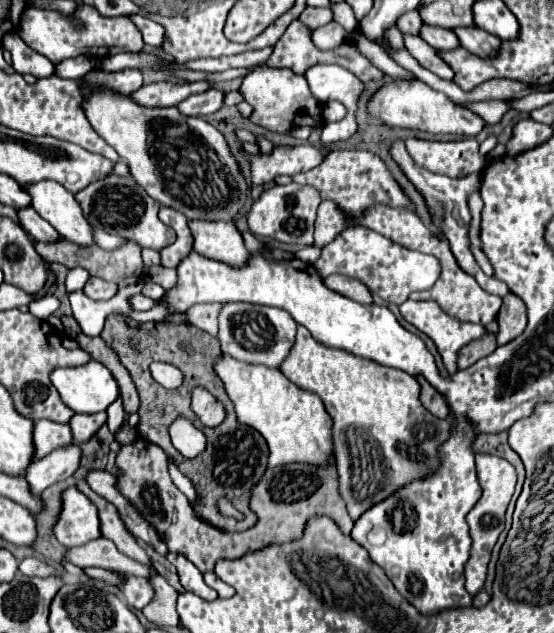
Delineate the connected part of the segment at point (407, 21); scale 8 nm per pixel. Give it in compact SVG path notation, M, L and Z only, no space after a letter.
M410 10L410 12L404 12L404 14L396 20L396 26L398 26L398 30L400 30L402 34L410 32L410 34L416 36L418 30L420 30L420 26L422 26L422 18L420 18L418 10Z

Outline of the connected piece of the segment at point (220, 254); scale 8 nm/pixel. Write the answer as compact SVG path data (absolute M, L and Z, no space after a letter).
M190 220L188 226L192 230L194 250L198 254L210 256L214 260L222 260L230 266L242 266L250 258L242 234L236 230L234 222Z

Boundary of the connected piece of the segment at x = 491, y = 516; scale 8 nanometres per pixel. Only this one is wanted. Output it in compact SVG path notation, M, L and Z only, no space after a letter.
M476 454L476 466L478 466L478 480L482 486L482 498L466 516L468 526L470 526L470 536L472 536L472 550L470 550L470 558L466 562L464 578L466 578L466 590L470 596L478 594L486 582L486 568L490 562L490 552L492 552L500 532L504 530L504 512L508 508L508 502L510 502L510 498L514 494L514 486L516 486L516 470L508 460L496 458L490 454Z

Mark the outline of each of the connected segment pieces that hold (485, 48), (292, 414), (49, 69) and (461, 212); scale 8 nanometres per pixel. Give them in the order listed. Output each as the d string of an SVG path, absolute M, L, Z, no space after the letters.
M454 28L452 30L460 42L462 48L474 52L476 56L482 56L482 58L488 58L488 56L496 56L498 52L498 42L500 38L498 36L492 36L488 32L484 32L482 28Z
M222 354L220 362L214 364L214 370L236 406L238 420L264 436L270 448L270 468L292 462L324 464L334 454L330 440L330 416L314 392L298 388L278 368L238 362L228 354Z
M8 32L2 38L2 46L12 54L12 66L18 74L32 74L36 78L54 74L54 64L28 48L16 32Z
M398 138L398 140L392 140L392 144L390 144L390 154L392 154L394 162L402 168L404 176L406 176L406 178L414 184L414 188L422 194L422 198L424 198L424 202L426 202L426 206L428 206L428 210L430 210L432 220L438 220L438 228L440 228L440 232L444 232L444 238L448 240L450 250L452 250L452 254L454 254L454 258L456 258L456 262L458 262L458 266L460 266L466 274L474 276L476 282L478 282L486 292L496 294L496 296L506 296L506 294L508 294L506 284L500 282L500 280L496 280L496 278L486 276L486 274L480 270L480 266L476 264L476 260L474 260L474 256L472 256L472 252L470 252L470 248L468 248L468 222L470 222L468 196L470 196L472 192L478 192L480 174L470 174L470 176L466 176L466 178L454 180L454 178L446 178L446 176L442 176L442 174L428 172L426 168L418 166L418 164L410 158L410 154L408 154L406 148L404 148L404 140L400 140L400 138Z

